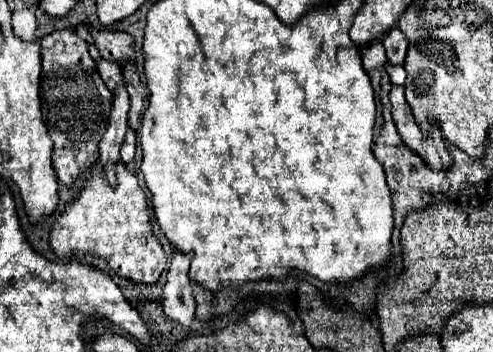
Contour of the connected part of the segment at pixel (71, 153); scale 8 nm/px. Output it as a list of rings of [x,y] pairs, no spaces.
[[[54,31],[40,41],[42,49],[42,77],[40,77],[40,101],[44,123],[54,141],[52,165],[58,179],[74,187],[74,183],[88,171],[98,159],[98,141],[106,131],[106,121],[112,105],[112,93],[100,79],[94,59],[88,53],[88,45],[74,31]]]

